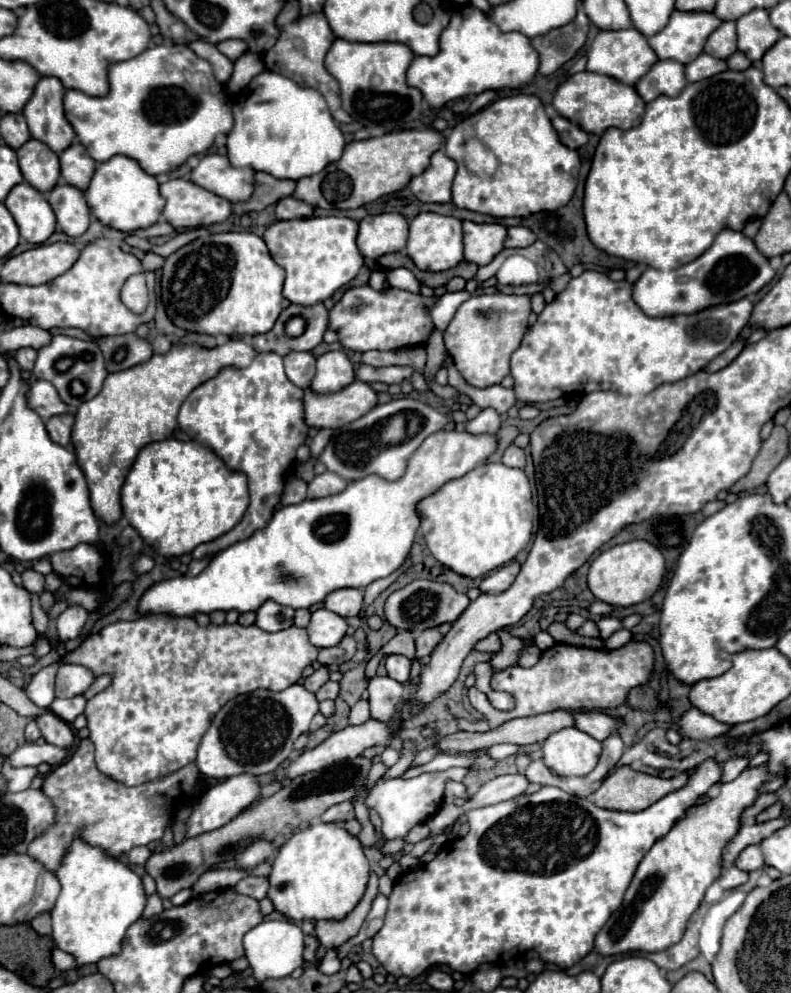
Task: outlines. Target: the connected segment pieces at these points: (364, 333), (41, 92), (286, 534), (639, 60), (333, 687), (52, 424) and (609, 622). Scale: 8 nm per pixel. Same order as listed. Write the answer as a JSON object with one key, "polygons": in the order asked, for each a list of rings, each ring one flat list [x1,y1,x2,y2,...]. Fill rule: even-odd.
{"polygons":[[[369,285,353,287,353,289,347,289,341,301,337,301,333,309,329,311,329,321,331,321,329,327,337,331,339,341,345,349,359,351,359,353,373,351,373,349,391,351,401,347,415,347,425,343,433,329,427,309,435,301,437,297,429,299,429,297,393,289,393,287,387,287,383,291,375,291]],[[41,77,23,109,31,137,43,141,55,153,65,151,75,139,73,127,63,113,63,97,65,87,57,77]],[[437,431,429,435,421,447,409,457,405,475,397,481,381,479,379,475,367,475,357,481,349,481,347,489,311,501,301,501,297,505,281,507,273,513,267,527,257,529,251,537,233,543,231,547,219,551,215,559,195,577,173,577,151,585,139,599,137,613,147,615,169,615,169,617,197,617,199,613,211,615,215,611,257,611,267,599,281,605,301,609,321,603,327,593,343,587,367,587,369,583,389,577,409,555,419,529,417,503,433,493,437,493,447,481,463,477,473,467,483,463,497,449,495,435,471,435,465,431]],[[635,27,621,29,621,31,601,31,587,55,587,69,593,73,609,73,611,77,617,77,619,81,625,81,625,85,635,85,655,63,657,55,649,47,645,35,637,31]],[[327,681,327,683,315,693,315,697,317,697,317,701,325,701,325,699,335,699,337,693,339,693,339,683]],[[63,413,63,415,51,417,51,419,45,423,49,437,51,437,55,443,67,447,69,441,71,441,71,427,73,427,73,421,75,421,75,419,73,419,71,413]],[[607,615,607,617,601,617,601,619,597,621,597,629,599,629,601,639,607,639,607,637,611,637,615,631,623,629,623,623,621,623,621,619]]]}

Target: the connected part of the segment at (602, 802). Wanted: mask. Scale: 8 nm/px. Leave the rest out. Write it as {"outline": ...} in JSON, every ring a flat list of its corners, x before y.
{"outline":[[617,767,611,775,605,777,601,787,593,793,593,803,597,807,611,809,611,811,643,811,643,809,651,807,653,803,657,803,659,799,663,799,665,795,685,787,687,779,689,779,687,773,681,773,681,775,671,777,671,779,661,779,661,777,637,773,637,771,629,769,629,767]]}

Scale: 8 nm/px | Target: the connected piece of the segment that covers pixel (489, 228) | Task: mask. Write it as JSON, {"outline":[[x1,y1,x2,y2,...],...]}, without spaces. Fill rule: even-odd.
{"outline":[[463,221,465,259,475,265,487,265,497,253,503,251,507,229,499,223,473,223]]}

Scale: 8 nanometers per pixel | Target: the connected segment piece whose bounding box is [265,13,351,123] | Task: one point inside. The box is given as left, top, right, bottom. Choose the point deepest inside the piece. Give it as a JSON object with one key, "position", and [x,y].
{"position":[299,53]}

